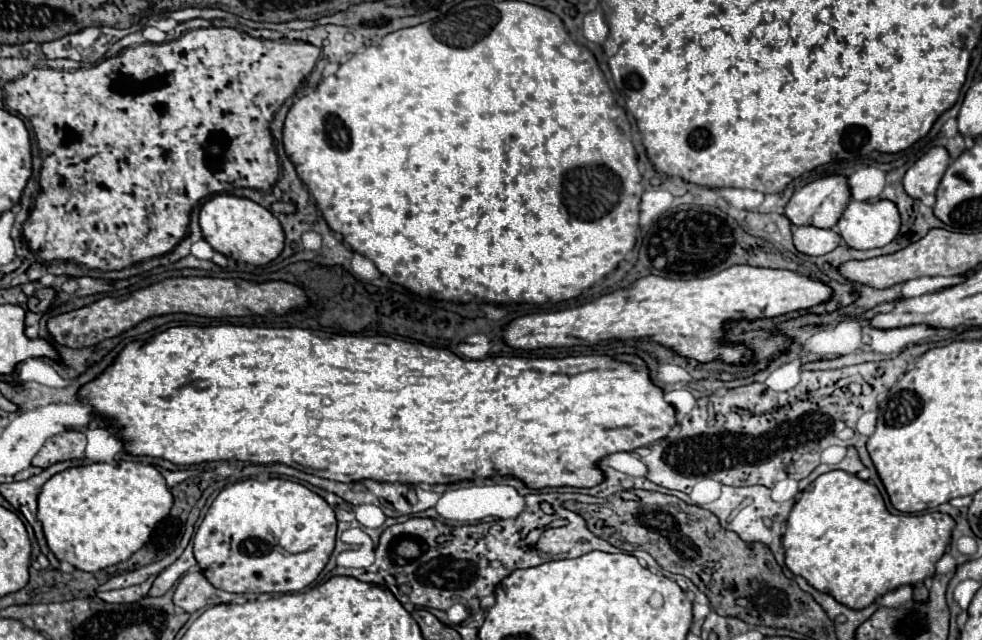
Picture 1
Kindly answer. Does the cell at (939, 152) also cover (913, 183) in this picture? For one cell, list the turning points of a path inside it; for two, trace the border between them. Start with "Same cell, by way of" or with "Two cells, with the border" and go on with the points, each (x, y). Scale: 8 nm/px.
Same cell, by way of (922, 178)

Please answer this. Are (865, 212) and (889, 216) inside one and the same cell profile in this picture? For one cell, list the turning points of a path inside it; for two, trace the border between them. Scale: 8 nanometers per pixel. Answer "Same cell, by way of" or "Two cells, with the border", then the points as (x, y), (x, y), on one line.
Same cell, by way of (878, 208)

